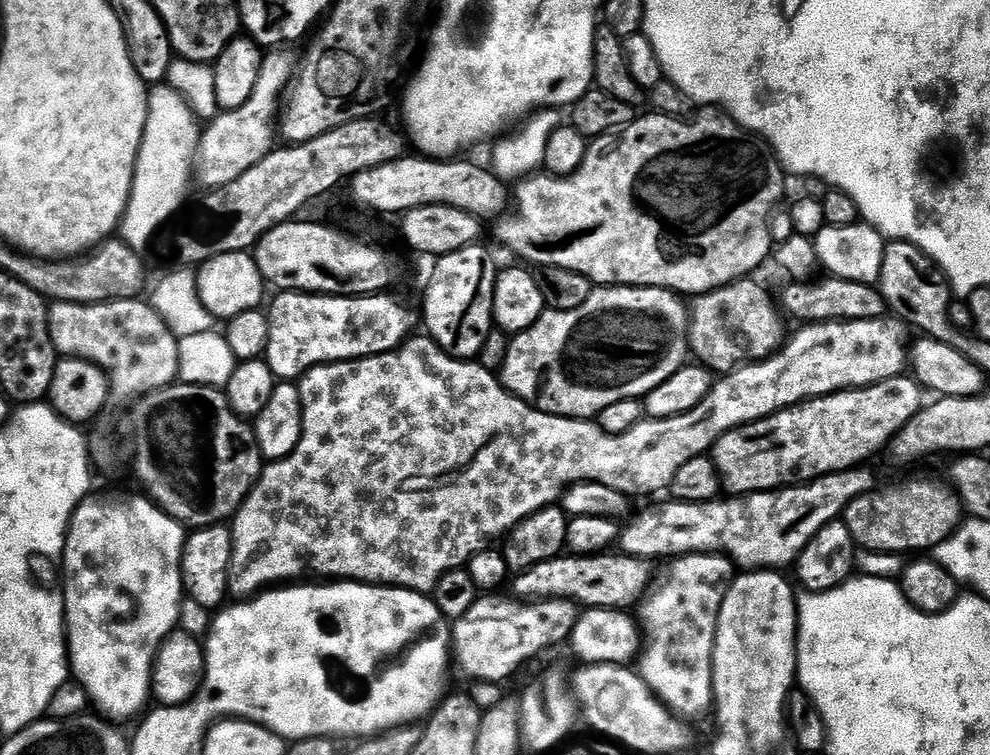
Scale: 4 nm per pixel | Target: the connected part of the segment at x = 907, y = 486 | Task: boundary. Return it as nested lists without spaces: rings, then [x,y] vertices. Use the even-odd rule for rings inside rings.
[[[908,480],[893,488],[883,488],[859,496],[844,507],[843,522],[861,549],[889,554],[908,552],[911,548],[932,550],[947,540],[961,523],[961,505],[947,487],[944,489],[942,485],[931,484],[928,480]]]

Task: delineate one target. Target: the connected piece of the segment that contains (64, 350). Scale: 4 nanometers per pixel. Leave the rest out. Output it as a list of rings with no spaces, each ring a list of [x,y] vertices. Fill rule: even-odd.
[[[121,298],[105,300],[102,304],[70,304],[56,302],[47,309],[48,334],[57,353],[88,360],[111,374],[120,384],[132,384],[144,380],[152,371],[152,384],[163,385],[177,379],[177,337],[164,325],[151,303],[144,298]]]

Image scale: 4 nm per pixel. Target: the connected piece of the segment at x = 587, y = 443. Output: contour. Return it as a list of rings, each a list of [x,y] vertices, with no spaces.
[[[883,319],[879,320],[830,320],[827,322],[808,322],[803,325],[801,332],[796,332],[788,340],[788,345],[785,346],[781,352],[776,352],[773,356],[768,356],[765,360],[760,360],[757,364],[741,363],[739,366],[731,369],[727,374],[715,381],[708,396],[698,406],[694,406],[689,412],[684,412],[680,416],[671,416],[670,418],[662,418],[661,420],[653,420],[651,418],[641,418],[633,428],[625,432],[603,432],[600,429],[599,423],[592,420],[572,420],[568,416],[551,416],[545,412],[539,412],[532,405],[527,404],[525,400],[519,400],[513,392],[508,391],[503,384],[500,383],[497,373],[493,369],[485,366],[483,363],[471,364],[468,360],[455,360],[452,354],[449,354],[445,349],[439,347],[435,340],[429,338],[427,335],[421,336],[413,335],[411,338],[404,341],[395,352],[383,352],[377,356],[363,356],[360,360],[339,360],[336,364],[317,364],[315,368],[308,369],[299,377],[298,387],[300,390],[300,398],[304,407],[304,417],[300,426],[300,441],[298,446],[293,450],[289,456],[284,457],[283,460],[273,460],[265,463],[263,466],[264,473],[260,477],[255,477],[254,483],[247,489],[246,495],[239,501],[240,509],[236,512],[236,525],[231,525],[230,531],[232,534],[232,567],[230,569],[231,575],[234,579],[231,581],[230,588],[234,593],[248,592],[244,594],[252,594],[261,586],[276,586],[281,582],[292,582],[297,578],[304,578],[307,572],[313,572],[313,577],[316,578],[339,578],[344,582],[359,582],[361,584],[382,584],[385,586],[399,586],[401,588],[410,588],[413,592],[421,594],[428,594],[435,589],[438,578],[445,573],[451,573],[453,570],[459,569],[461,566],[467,565],[468,559],[471,558],[474,552],[480,551],[485,547],[487,536],[496,536],[507,533],[509,530],[516,527],[525,518],[541,511],[552,500],[552,484],[562,484],[561,486],[568,486],[575,482],[587,482],[601,488],[613,488],[616,492],[625,492],[628,496],[644,496],[647,492],[660,492],[671,485],[674,478],[674,470],[678,470],[678,466],[682,466],[682,462],[686,462],[695,456],[705,455],[715,445],[716,441],[720,439],[724,433],[729,432],[731,428],[741,428],[744,424],[753,424],[755,420],[761,420],[763,416],[772,416],[775,412],[780,412],[783,408],[790,408],[794,404],[803,404],[805,400],[811,400],[818,396],[831,396],[834,392],[842,392],[850,388],[867,388],[870,384],[877,384],[879,380],[888,380],[891,376],[901,375],[906,368],[906,354],[900,350],[900,344],[892,337],[892,328],[888,324],[884,324]]]

